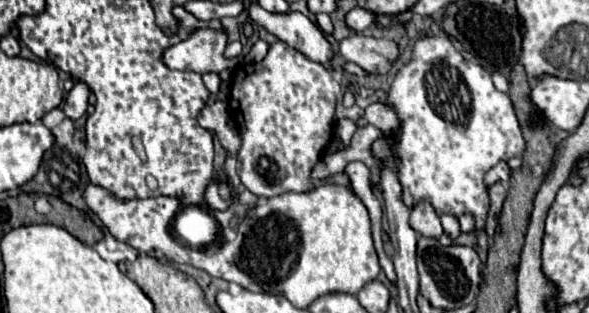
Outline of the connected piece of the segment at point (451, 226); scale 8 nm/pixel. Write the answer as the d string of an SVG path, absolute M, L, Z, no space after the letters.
M445 214L443 218L441 218L441 224L443 224L443 230L445 230L445 234L451 238L451 240L455 240L455 238L459 238L459 222L457 222L457 218L455 216L451 216L451 214Z

